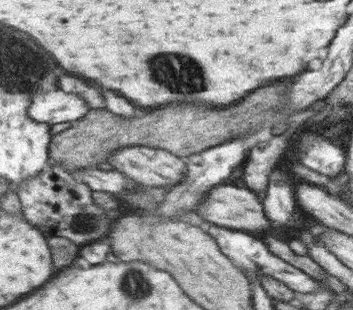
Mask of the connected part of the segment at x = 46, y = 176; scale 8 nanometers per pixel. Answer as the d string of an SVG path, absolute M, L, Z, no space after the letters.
M52 166L38 176L30 177L30 180L22 183L22 186L18 189L18 195L20 197L24 218L32 223L32 225L37 226L47 238L54 236L66 237L75 245L82 247L99 240L107 240L108 234L115 223L115 220L108 217L108 210L94 203L92 190L86 182L81 181L78 183L62 166Z

